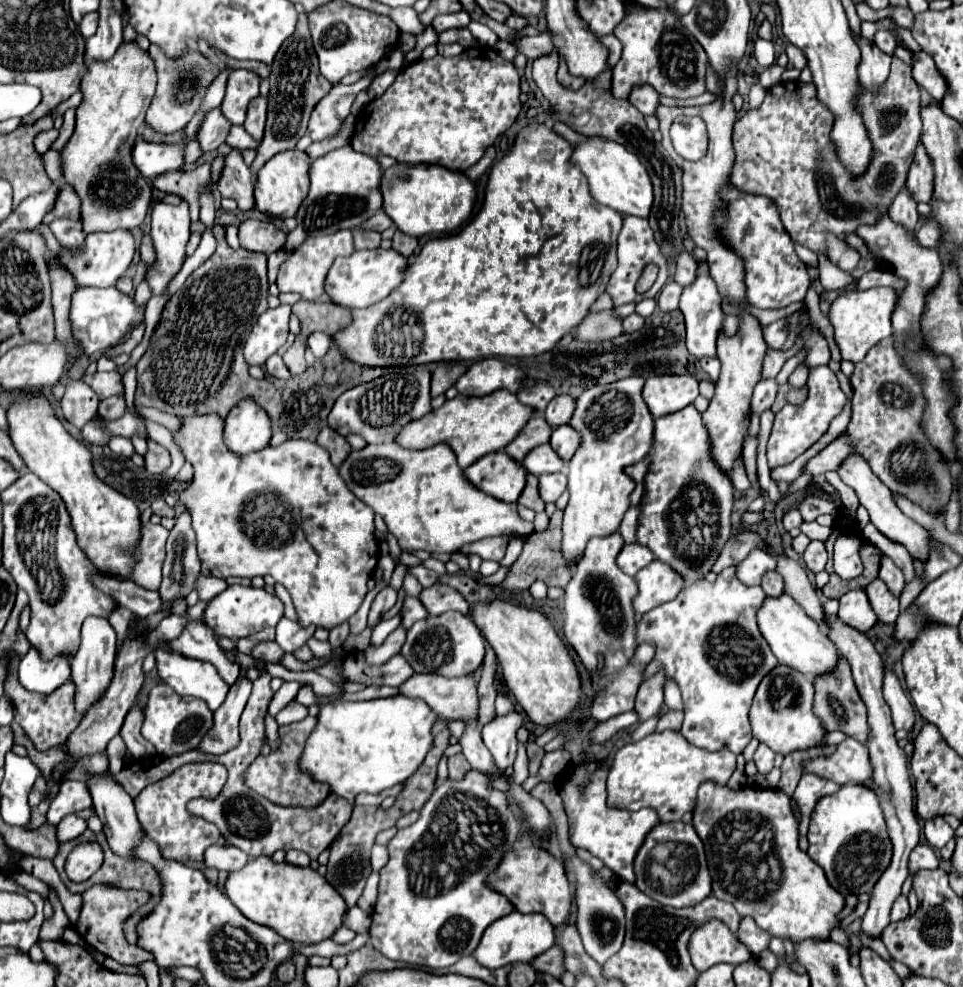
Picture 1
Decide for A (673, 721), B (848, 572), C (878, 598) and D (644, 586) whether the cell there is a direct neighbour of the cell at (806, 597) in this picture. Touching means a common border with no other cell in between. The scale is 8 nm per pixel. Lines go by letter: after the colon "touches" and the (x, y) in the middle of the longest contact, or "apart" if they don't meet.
A: apart
B: apart
C: apart
D: apart

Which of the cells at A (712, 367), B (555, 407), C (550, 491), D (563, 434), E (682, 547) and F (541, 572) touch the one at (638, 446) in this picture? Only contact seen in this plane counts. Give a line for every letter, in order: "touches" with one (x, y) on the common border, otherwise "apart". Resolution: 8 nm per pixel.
A: apart
B: touches (573, 411)
C: touches (567, 480)
D: touches (581, 439)
E: touches (650, 437)
F: touches (560, 543)

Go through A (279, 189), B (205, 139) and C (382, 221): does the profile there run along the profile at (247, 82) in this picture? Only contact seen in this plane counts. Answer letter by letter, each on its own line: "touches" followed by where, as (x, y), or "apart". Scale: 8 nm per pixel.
A: apart
B: touches (225, 117)
C: apart

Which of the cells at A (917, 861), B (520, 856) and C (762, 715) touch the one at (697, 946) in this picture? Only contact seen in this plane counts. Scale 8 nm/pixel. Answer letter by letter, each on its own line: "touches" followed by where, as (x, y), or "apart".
A: apart
B: apart
C: apart

